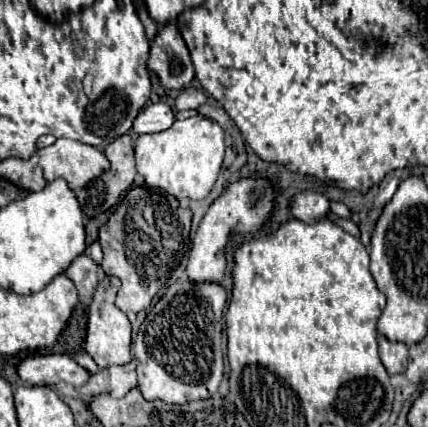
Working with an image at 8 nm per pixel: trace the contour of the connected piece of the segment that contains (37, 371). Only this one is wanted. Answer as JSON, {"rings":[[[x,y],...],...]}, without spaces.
{"rings":[[[35,355],[35,357],[27,357],[17,365],[17,375],[29,387],[55,385],[59,381],[71,383],[73,387],[81,387],[89,379],[87,369],[79,367],[71,359],[71,355]]]}

